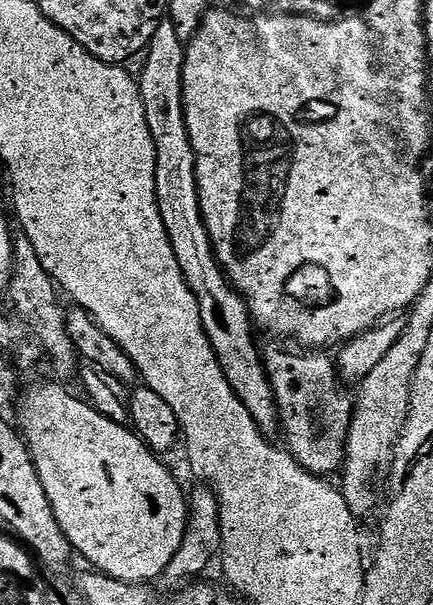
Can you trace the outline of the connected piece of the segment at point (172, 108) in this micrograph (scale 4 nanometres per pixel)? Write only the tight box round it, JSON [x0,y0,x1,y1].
[139,18,279,438]

